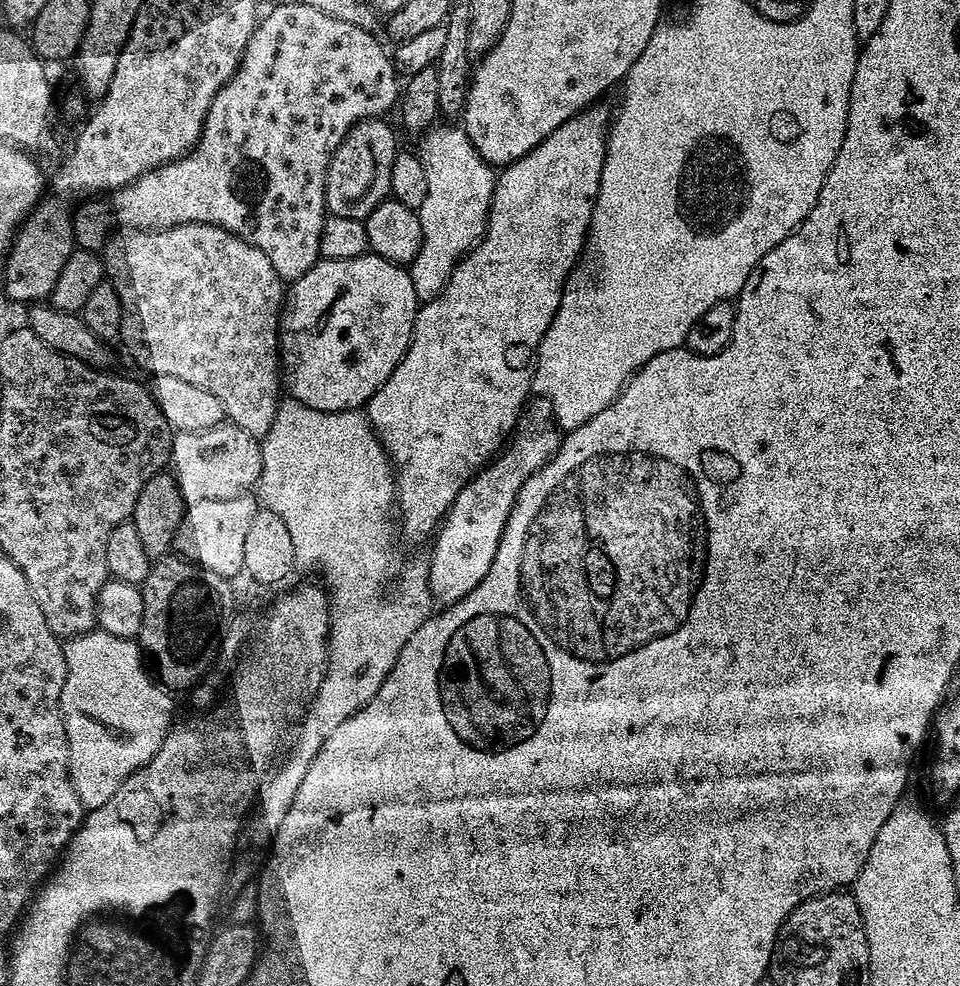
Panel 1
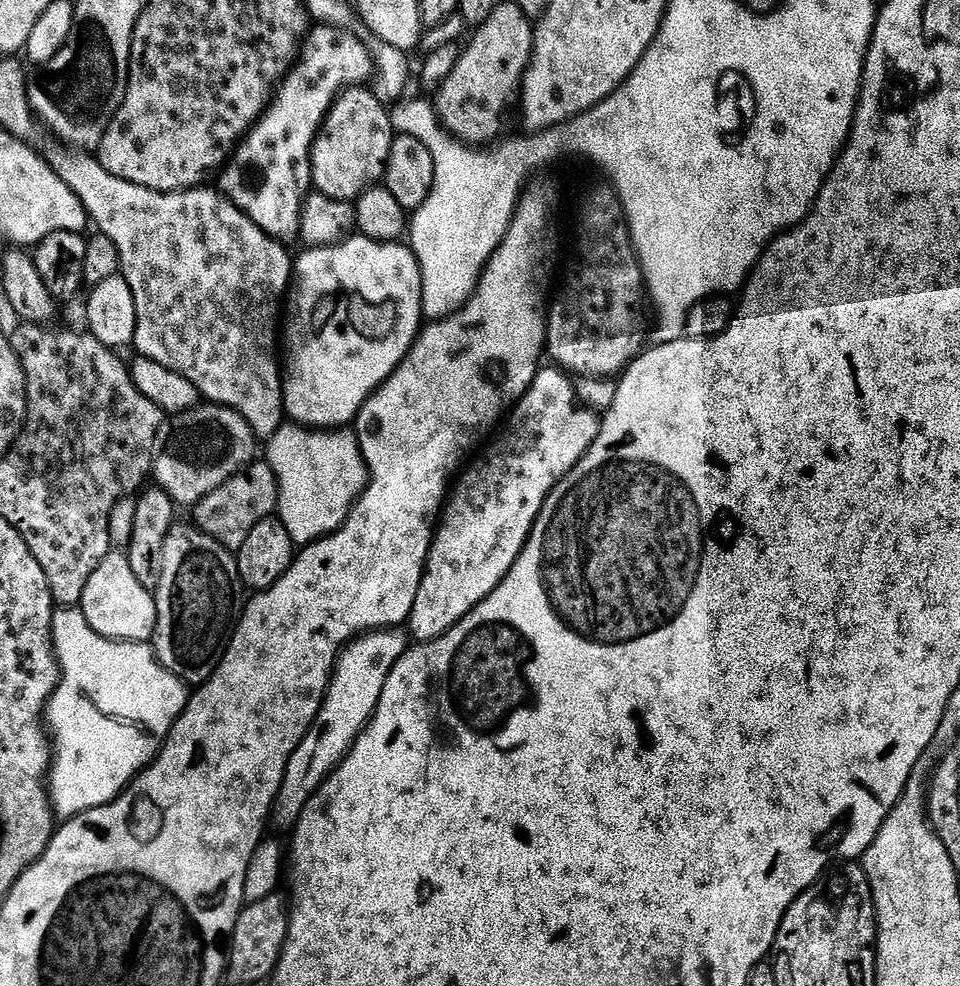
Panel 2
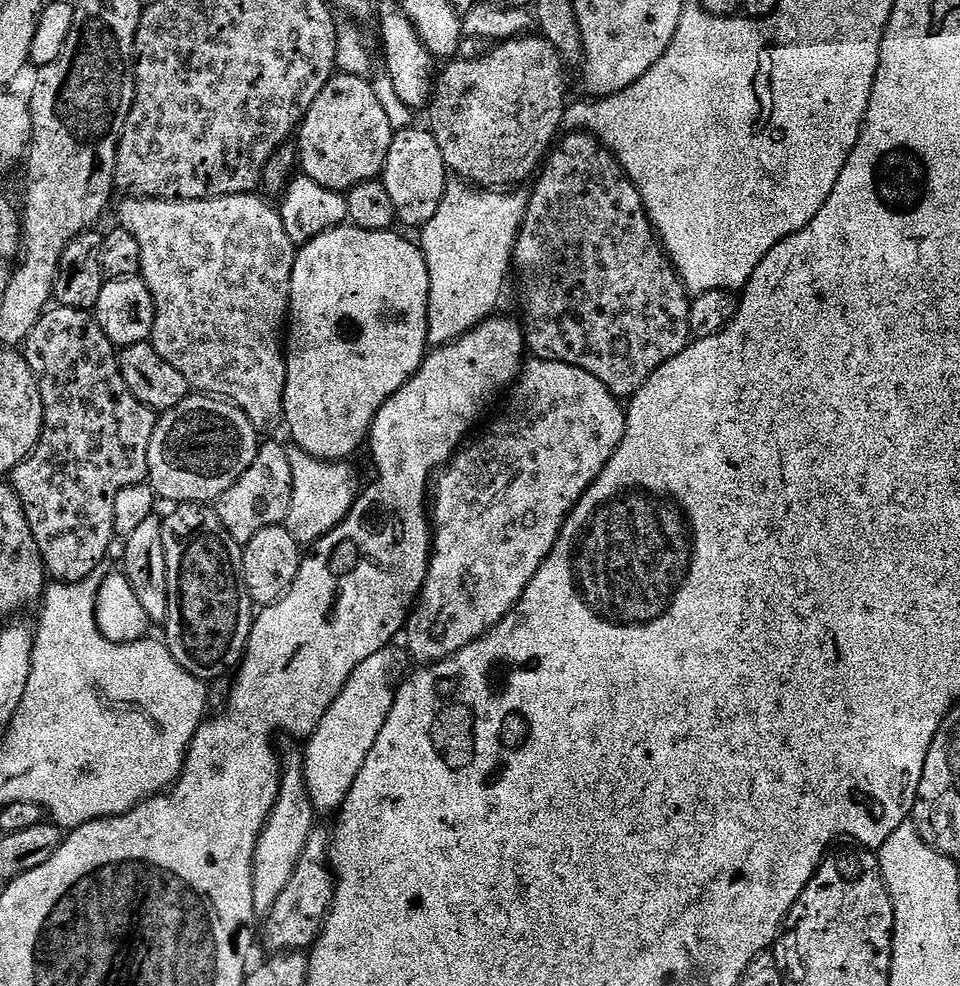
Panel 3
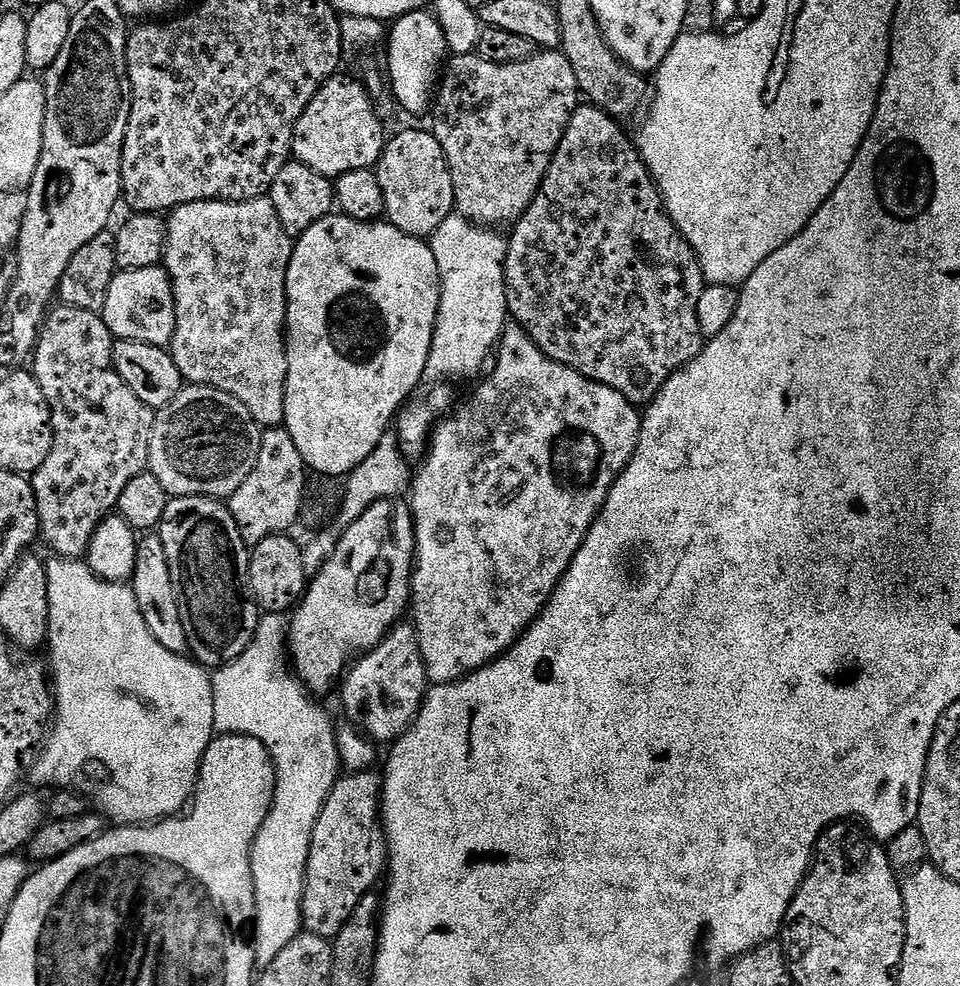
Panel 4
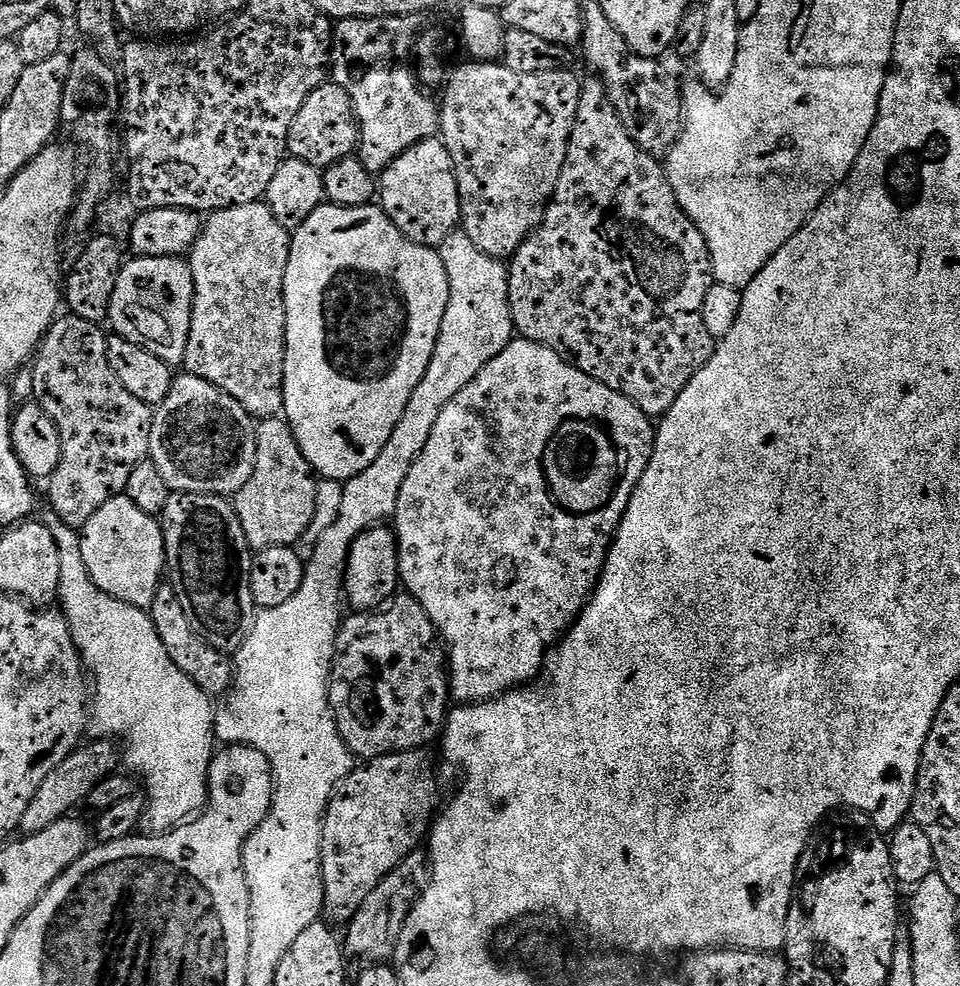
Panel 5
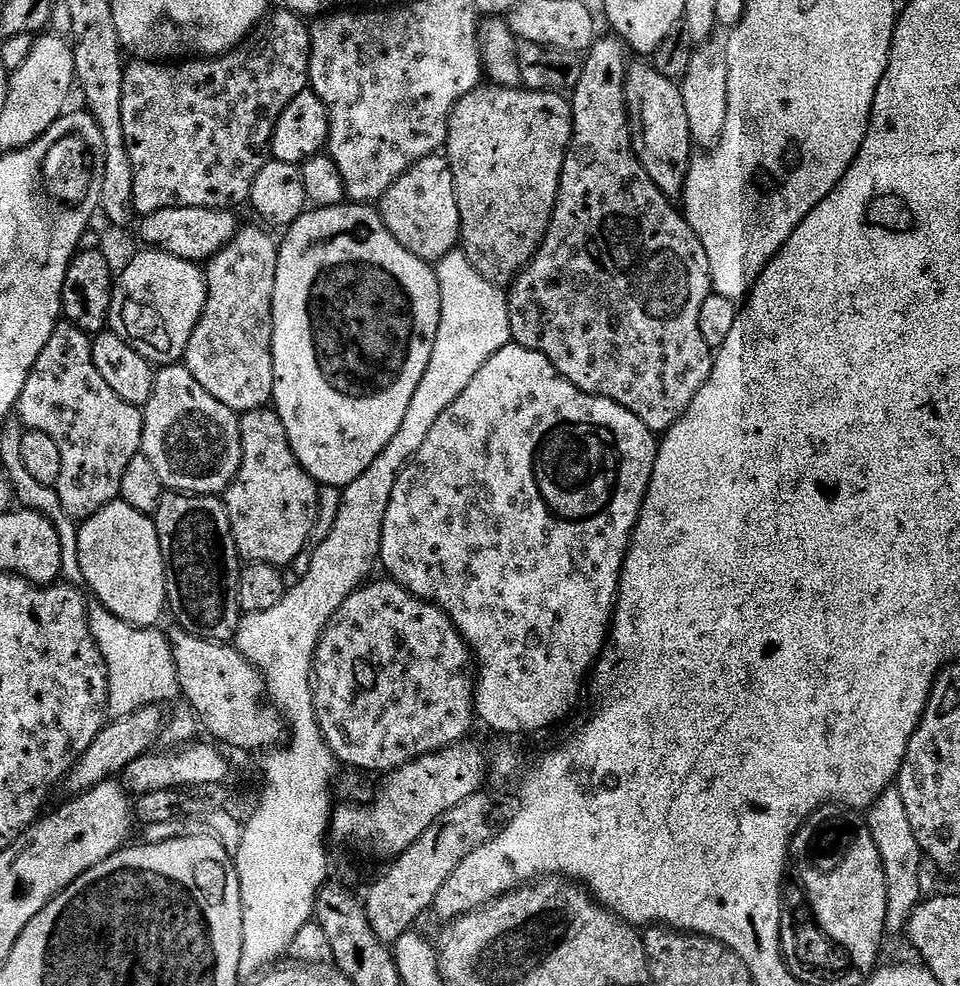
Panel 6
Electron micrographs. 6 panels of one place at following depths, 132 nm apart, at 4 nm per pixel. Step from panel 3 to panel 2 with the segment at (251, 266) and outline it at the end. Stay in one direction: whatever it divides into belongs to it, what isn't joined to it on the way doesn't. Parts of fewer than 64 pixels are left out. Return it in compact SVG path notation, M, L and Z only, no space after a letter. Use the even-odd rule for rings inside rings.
M76 154L68 162L68 172L66 171L68 184L74 190L74 194L80 196L80 200L86 206L91 223L98 227L99 235L110 238L120 255L120 272L124 280L130 286L134 294L136 303L136 313L138 322L136 323L136 333L132 339L135 351L139 355L150 358L194 382L194 386L205 401L221 408L230 408L237 412L249 426L257 437L272 437L273 434L285 423L286 415L283 398L284 378L282 375L282 360L276 357L276 346L278 350L278 329L282 324L282 312L280 316L280 303L284 300L284 291L294 280L294 260L288 257L288 252L283 243L275 240L272 236L267 236L263 230L253 222L238 206L234 206L227 196L219 191L203 192L203 187L197 186L187 192L159 192L150 190L146 186L138 186L134 182L126 182L114 174L107 172L100 164L99 159L92 154Z

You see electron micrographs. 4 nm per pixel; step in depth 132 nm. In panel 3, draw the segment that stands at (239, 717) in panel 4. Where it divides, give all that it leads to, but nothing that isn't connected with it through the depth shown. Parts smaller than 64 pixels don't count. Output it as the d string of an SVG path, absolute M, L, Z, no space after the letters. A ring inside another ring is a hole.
M292 752L288 757L283 757L278 798L274 802L274 810L269 814L268 821L264 823L264 828L260 832L256 853L252 859L252 885L257 913L267 914L278 902L282 890L286 890L286 882L290 882L290 874L294 874L298 858L302 858L302 850L317 823L316 819L318 813L312 806L308 786L304 781L304 762L301 753Z

